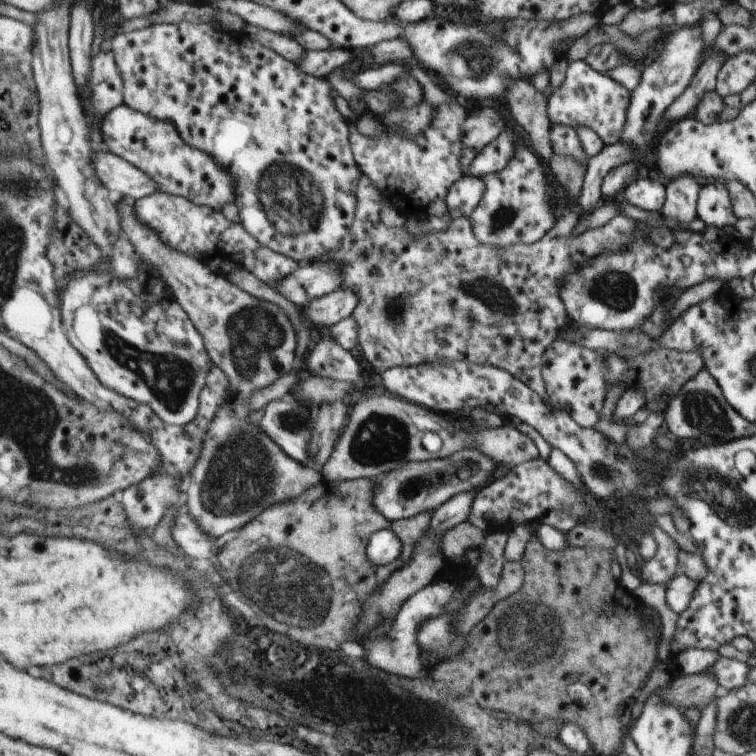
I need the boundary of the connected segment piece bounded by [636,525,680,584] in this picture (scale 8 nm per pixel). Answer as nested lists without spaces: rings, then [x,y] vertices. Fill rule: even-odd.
[[[655,525],[651,528],[651,536],[657,545],[653,558],[643,560],[642,566],[636,565],[636,575],[642,583],[663,584],[667,583],[677,568],[677,552],[679,547],[663,530]]]

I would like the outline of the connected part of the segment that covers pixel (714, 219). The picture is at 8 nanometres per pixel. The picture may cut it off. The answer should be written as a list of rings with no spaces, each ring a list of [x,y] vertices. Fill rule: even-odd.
[[[718,180],[713,184],[701,186],[699,197],[696,201],[696,217],[706,226],[734,227],[738,220],[731,210],[731,200],[727,196],[727,190]]]

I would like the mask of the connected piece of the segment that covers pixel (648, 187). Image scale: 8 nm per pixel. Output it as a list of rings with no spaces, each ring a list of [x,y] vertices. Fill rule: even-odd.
[[[647,177],[630,181],[619,199],[644,212],[658,214],[664,204],[664,187]]]

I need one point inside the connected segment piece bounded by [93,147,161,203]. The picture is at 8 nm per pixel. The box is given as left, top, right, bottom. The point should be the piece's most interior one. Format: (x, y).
(124, 180)

